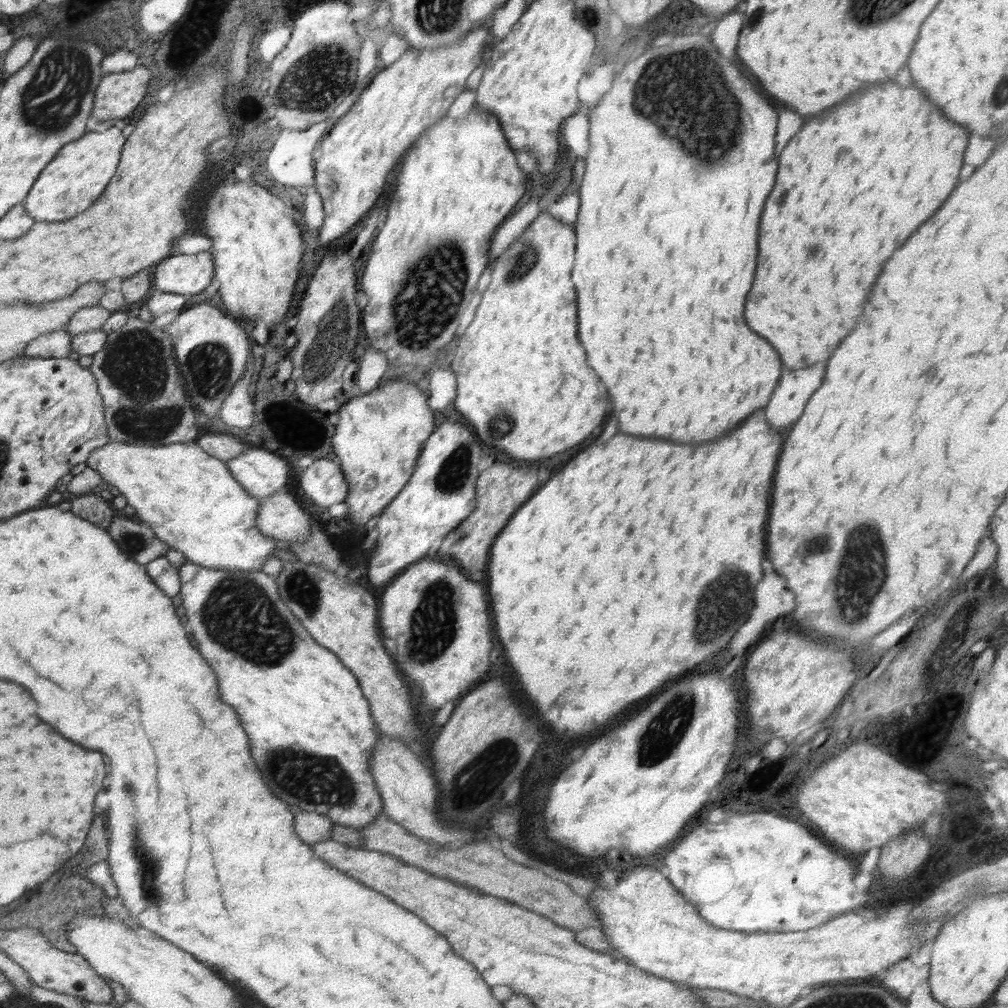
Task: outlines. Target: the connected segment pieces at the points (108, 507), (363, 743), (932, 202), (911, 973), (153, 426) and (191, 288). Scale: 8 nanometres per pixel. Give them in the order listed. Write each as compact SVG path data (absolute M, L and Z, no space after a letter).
M88 492L78 495L71 504L71 511L74 516L88 520L92 524L97 524L103 529L108 529L108 526L112 524L112 518L116 515L114 507L98 493Z
M186 561L178 568L180 577L180 592L178 603L186 609L188 617L187 628L198 642L198 650L206 662L214 669L218 677L218 697L224 703L234 707L236 714L240 718L240 724L250 740L250 754L256 760L258 768L262 770L262 776L266 784L270 786L270 792L278 799L286 802L295 813L310 812L321 814L335 823L352 826L355 829L366 828L372 824L378 814L384 813L382 799L374 783L374 775L370 773L370 758L374 752L374 744L378 742L378 726L370 713L371 706L368 699L362 694L356 675L343 665L343 662L327 648L320 646L308 632L306 628L294 618L294 614L286 608L286 604L280 600L276 578L260 572L240 572L240 570L218 570L214 568L204 568L194 562Z
M896 80L874 83L874 86L862 88L858 94L854 94L852 98L848 98L840 104L844 104L844 106L840 106L840 108L830 106L830 110L824 110L822 114L808 118L802 126L802 130L790 138L790 142L786 144L786 148L780 154L778 180L776 180L776 186L766 200L766 208L764 208L764 214L760 220L758 268L756 268L754 286L746 298L744 318L756 334L766 338L778 350L780 360L792 370L806 368L814 362L822 362L822 360L830 358L834 348L842 342L842 338L846 338L850 334L850 328L860 314L860 306L866 302L866 294L870 292L872 284L876 282L886 258L896 248L900 248L908 236L920 224L924 223L926 218L930 218L938 210L938 207L950 196L954 186L958 184L958 174L962 168L962 156L964 156L964 150L968 144L968 132L970 130L966 130L964 126L958 126L956 121L948 120L942 114L942 110L928 100L928 95L924 93L924 89L914 84L908 85L908 88L902 90L902 85L898 85Z
M902 959L881 974L881 983L898 998L905 1001L914 987L929 979L929 966L916 968L912 962Z
M135 317L122 328L108 332L108 344L92 355L90 371L102 395L104 417L111 441L138 445L187 444L196 438L195 409L186 400L177 368L174 339L152 322Z
M212 252L172 254L156 265L150 292L170 292L192 296L202 292L214 277Z

